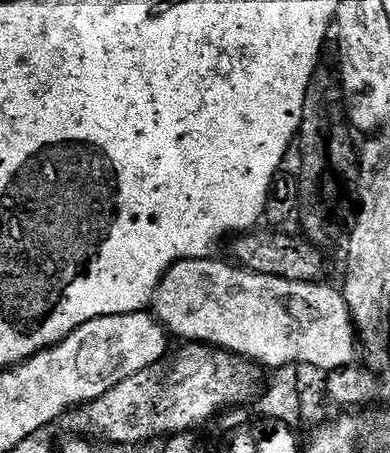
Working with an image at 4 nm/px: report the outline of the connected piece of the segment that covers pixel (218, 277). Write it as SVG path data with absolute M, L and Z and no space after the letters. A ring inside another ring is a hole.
M218 257L210 258L186 258L177 264L173 264L164 272L163 278L159 282L159 287L155 290L153 299L153 314L168 335L184 338L187 344L206 344L212 348L218 348L223 352L230 352L239 355L241 358L248 360L257 360L258 365L263 368L273 366L280 368L285 365L296 365L305 368L312 366L315 370L331 370L338 372L348 369L351 362L357 358L357 337L354 320L351 318L350 310L343 299L342 289L331 286L323 286L322 281L315 282L298 282L297 280L279 279L277 276L261 275L251 273L249 270L242 269L238 265L230 264L228 261L218 262Z

